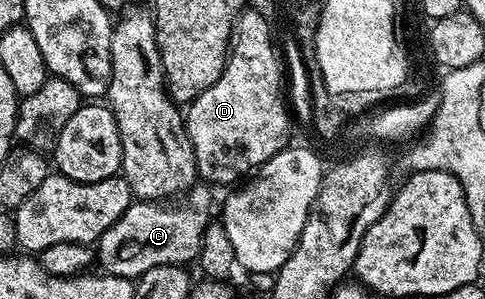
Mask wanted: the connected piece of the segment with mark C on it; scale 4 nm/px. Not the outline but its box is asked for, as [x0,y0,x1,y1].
[95,183,215,279]

